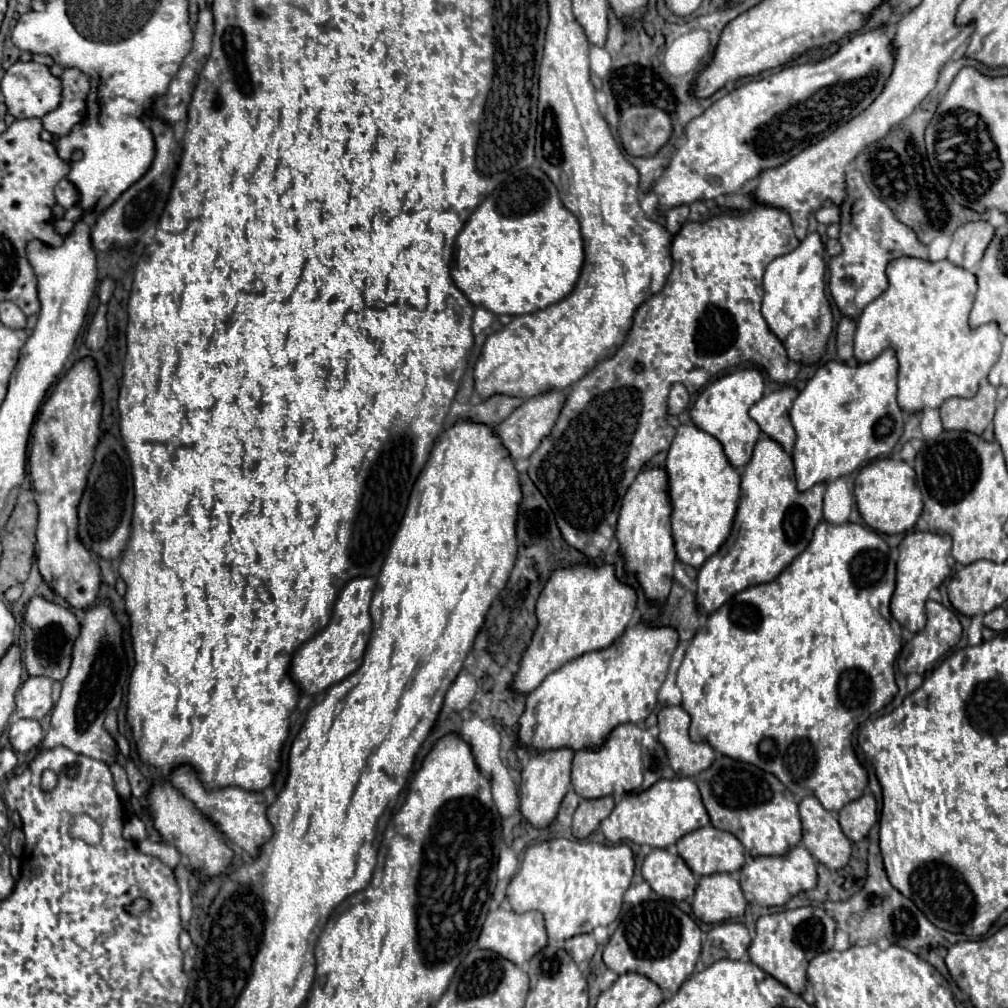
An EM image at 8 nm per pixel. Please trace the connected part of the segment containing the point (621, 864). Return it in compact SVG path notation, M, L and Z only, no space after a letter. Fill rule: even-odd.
M556 837L526 849L522 867L508 885L508 901L516 913L540 911L546 919L548 937L554 941L564 941L580 933L590 933L598 925L610 925L620 913L622 895L630 887L632 875L634 875L634 853L626 843L600 845L582 839Z

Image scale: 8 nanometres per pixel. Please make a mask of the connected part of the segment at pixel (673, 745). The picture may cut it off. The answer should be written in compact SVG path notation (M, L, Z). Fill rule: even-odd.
M668 705L658 713L658 741L666 749L670 767L680 777L692 777L714 761L714 749L708 743L690 741L688 725L690 717L680 705Z

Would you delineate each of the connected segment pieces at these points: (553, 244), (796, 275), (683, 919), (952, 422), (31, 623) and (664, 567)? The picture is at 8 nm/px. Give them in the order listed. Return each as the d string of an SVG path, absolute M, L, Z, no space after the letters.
M532 165L518 171L476 207L456 237L452 279L476 307L486 307L496 315L524 315L562 301L572 291L572 285L576 285L576 277L580 277L582 267L584 239L580 237L580 223L574 213L564 209L564 203L556 193L556 185L548 181L548 175L540 167Z
M816 231L808 233L794 251L776 257L766 267L762 317L766 319L768 327L776 333L776 337L784 343L790 359L794 361L818 361L826 349L828 335L832 333L832 311L824 295L824 275L824 243L820 233Z
M654 899L632 907L622 917L618 929L604 947L604 963L618 975L634 971L652 979L660 989L676 993L680 985L694 973L700 949L702 949L700 927L672 901Z
M988 381L980 383L974 397L950 397L940 407L940 417L944 429L948 431L970 431L982 435L982 431L992 423L996 413L996 387Z
M38 595L38 597L32 597L26 607L22 631L24 631L24 639L26 639L24 665L26 665L28 675L30 677L42 675L42 677L50 677L54 681L62 681L70 669L72 645L74 645L76 637L80 635L78 617L70 609L56 605L54 601L48 601L46 597Z
M644 467L622 501L616 537L620 551L626 555L626 569L638 577L646 597L652 601L664 601L672 585L676 549L668 517L672 517L672 509L668 509L668 493L664 493L664 467Z

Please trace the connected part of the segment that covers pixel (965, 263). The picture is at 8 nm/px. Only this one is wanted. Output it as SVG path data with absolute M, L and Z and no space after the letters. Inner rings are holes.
M970 221L960 225L952 237L948 259L972 271L980 263L980 257L984 257L984 249L988 249L994 235L996 227L992 227L988 221Z

